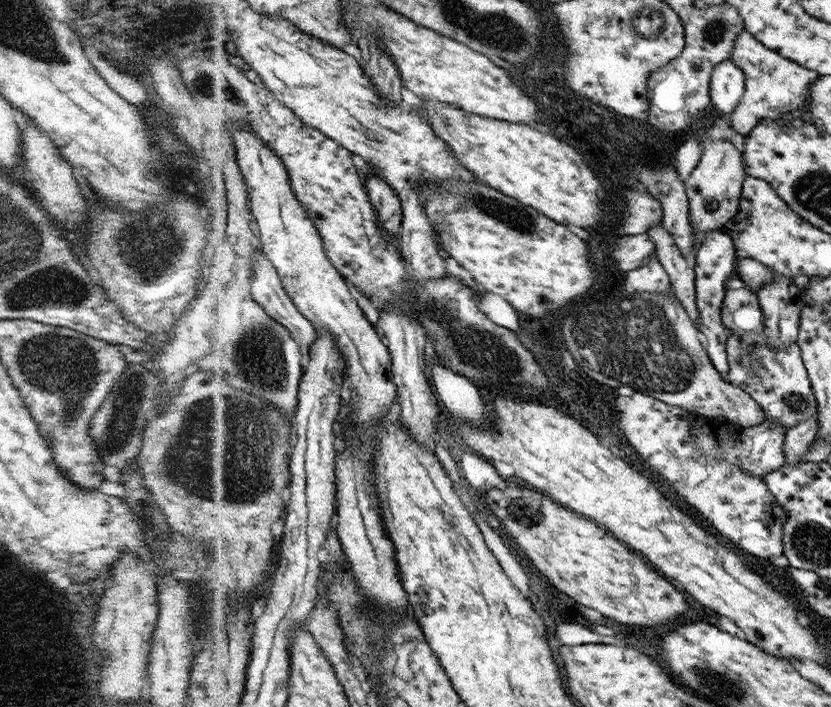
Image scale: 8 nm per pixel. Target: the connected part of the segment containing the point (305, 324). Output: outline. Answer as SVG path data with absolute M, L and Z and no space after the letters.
M260 243L259 247L260 250L257 253L257 265L255 268L255 281L250 288L251 296L267 309L274 320L285 324L290 329L292 336L301 345L302 352L305 353L305 360L308 362L312 345L316 342L319 335L317 334L318 327L298 308L294 299L288 294L278 268L268 258L266 250L264 250Z

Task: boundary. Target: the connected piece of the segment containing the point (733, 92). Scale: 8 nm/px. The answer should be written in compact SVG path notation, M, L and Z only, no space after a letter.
M723 60L714 67L710 84L716 112L726 115L739 109L745 91L745 74L733 60Z

